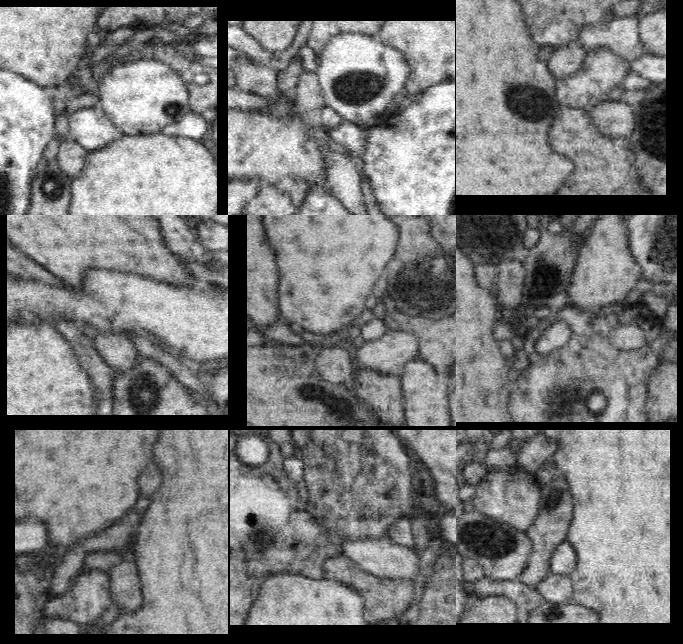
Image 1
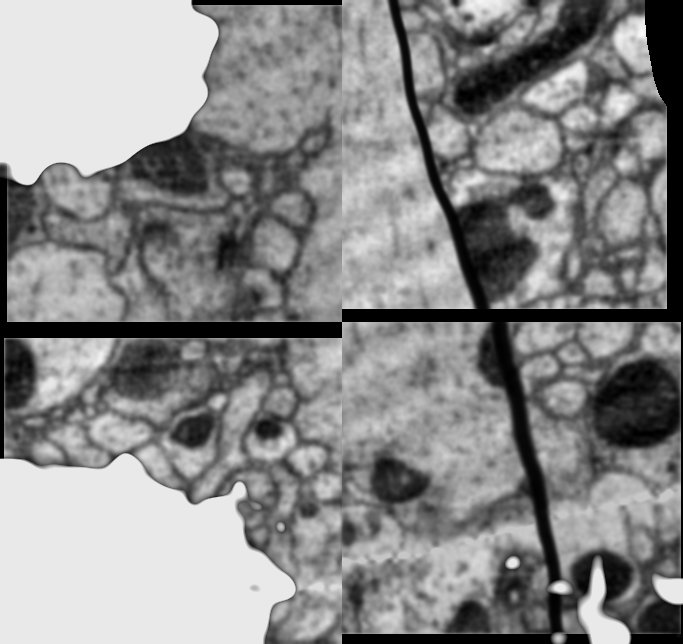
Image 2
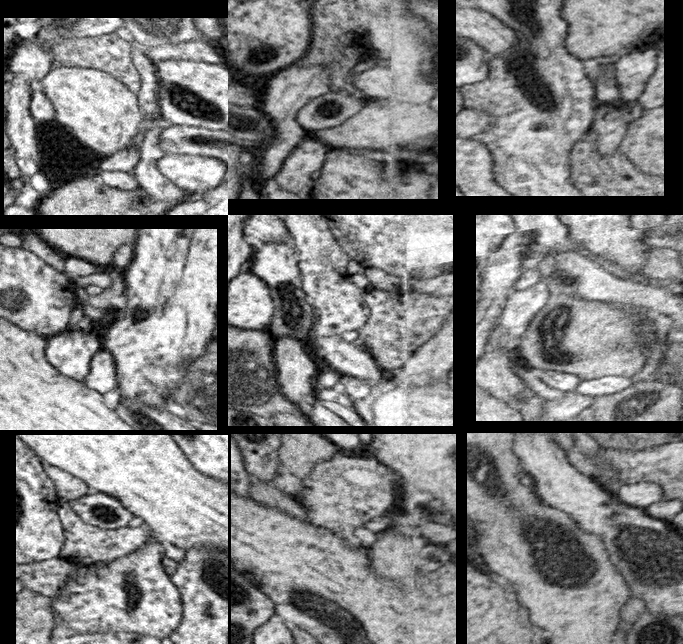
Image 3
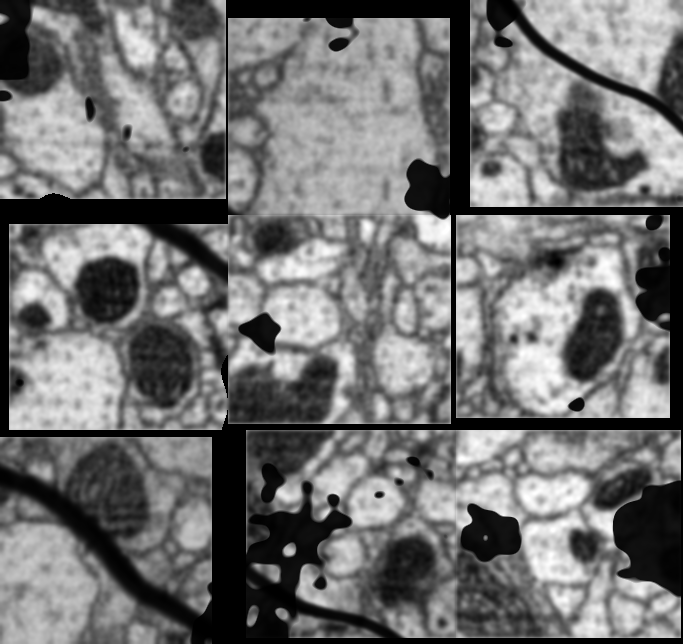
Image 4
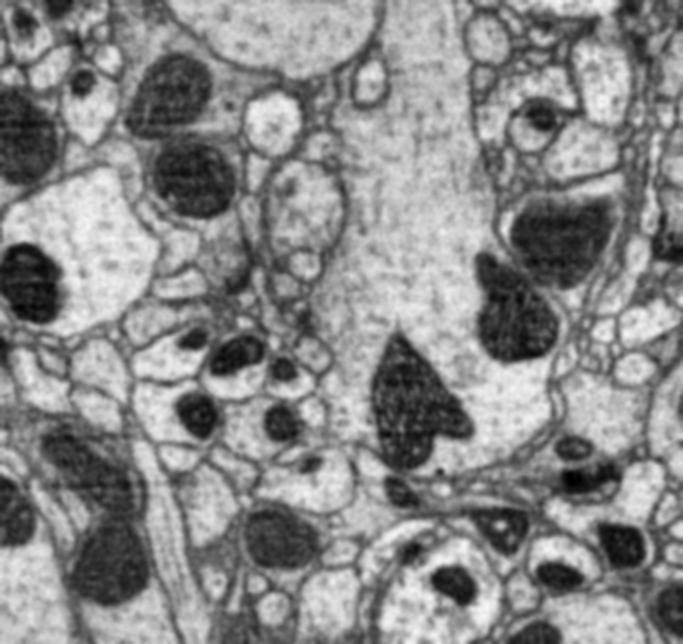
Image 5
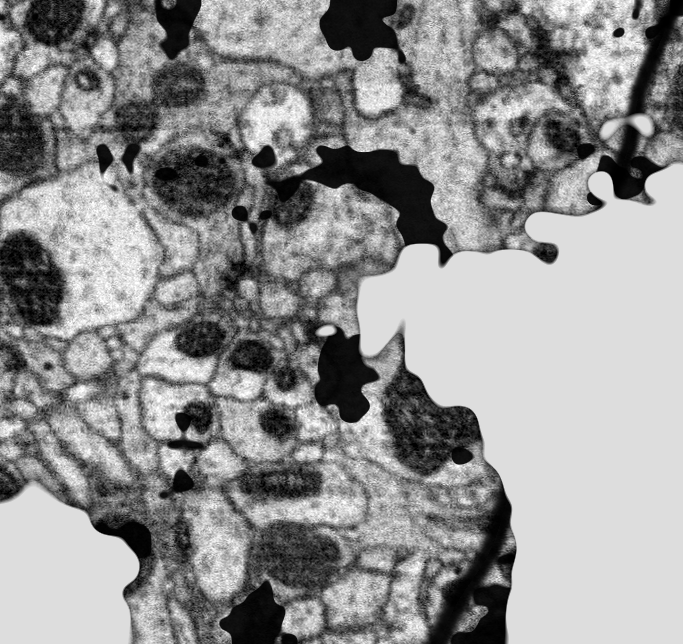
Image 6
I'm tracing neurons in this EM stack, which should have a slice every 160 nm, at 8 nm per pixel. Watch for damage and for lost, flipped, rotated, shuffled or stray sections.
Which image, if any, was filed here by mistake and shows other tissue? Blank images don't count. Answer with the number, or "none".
3

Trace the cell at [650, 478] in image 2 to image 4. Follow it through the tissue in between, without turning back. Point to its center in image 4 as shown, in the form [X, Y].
[416, 559]

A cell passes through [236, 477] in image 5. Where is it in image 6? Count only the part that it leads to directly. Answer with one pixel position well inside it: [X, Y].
[218, 461]

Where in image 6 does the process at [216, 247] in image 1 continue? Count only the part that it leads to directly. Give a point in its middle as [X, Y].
[176, 461]

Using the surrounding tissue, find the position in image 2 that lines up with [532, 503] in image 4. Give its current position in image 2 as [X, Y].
[111, 445]

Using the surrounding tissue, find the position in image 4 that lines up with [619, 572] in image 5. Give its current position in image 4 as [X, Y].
[97, 319]

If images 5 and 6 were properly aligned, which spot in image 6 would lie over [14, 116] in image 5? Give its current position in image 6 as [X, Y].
[16, 117]

